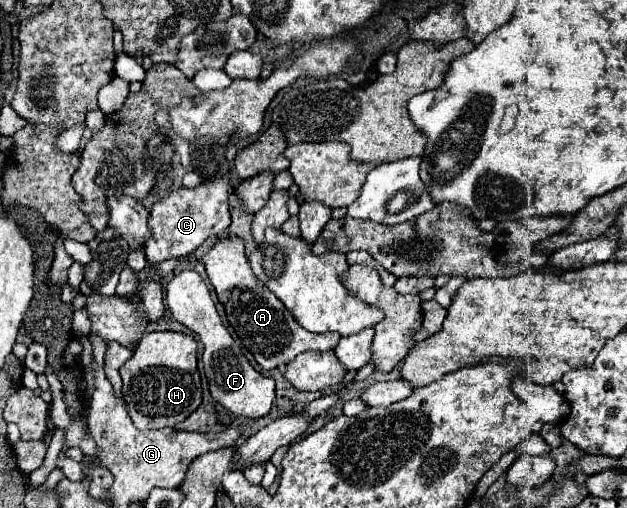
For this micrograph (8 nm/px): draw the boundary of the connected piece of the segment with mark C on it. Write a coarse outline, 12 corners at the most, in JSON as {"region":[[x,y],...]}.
{"region":[[229,176],[177,188],[149,212],[151,264],[195,252],[231,224]]}

